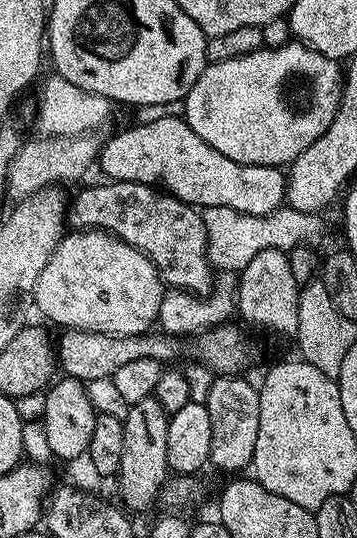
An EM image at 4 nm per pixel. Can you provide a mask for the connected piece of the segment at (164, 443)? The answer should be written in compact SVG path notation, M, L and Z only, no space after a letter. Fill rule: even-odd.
M149 396L130 405L126 419L122 422L124 426L124 455L120 457L120 470L116 477L116 483L118 483L119 490L122 491L123 502L121 501L121 503L131 513L142 512L154 499L157 501L167 483L170 472L168 466L169 421L170 417L160 402L153 396Z

